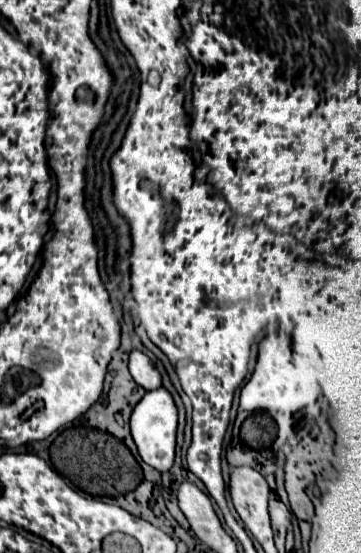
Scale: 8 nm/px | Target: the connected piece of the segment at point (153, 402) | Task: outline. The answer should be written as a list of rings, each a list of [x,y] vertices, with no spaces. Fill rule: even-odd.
[[[163,387],[155,389],[155,391],[147,391],[131,413],[131,435],[133,435],[133,441],[139,449],[141,459],[161,473],[169,471],[173,465],[175,431],[177,431],[177,407],[175,407],[169,391]]]

